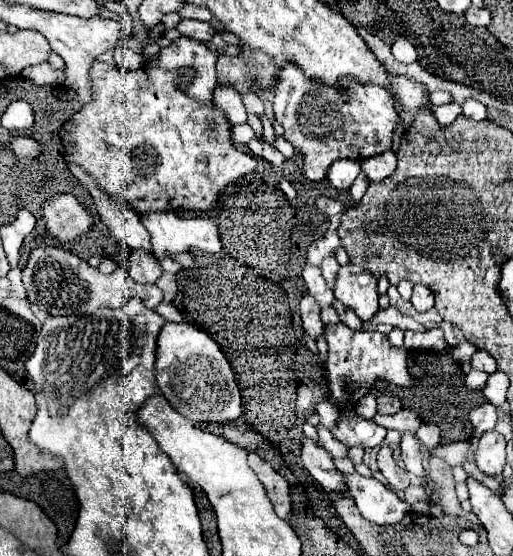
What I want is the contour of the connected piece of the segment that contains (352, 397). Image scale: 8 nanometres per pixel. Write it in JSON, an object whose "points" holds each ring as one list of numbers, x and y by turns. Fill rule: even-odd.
{"points":[[328,324,326,326,328,340,328,360,324,362,326,384,330,400,342,404,344,408,354,408,356,400,368,394,370,386,378,379,388,380,398,386,412,386,414,378,406,366,406,348,396,348,390,344,386,334,352,330,346,324]]}

